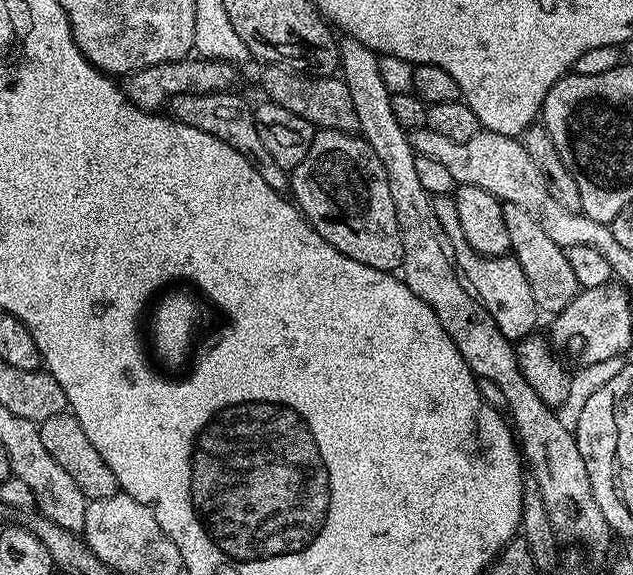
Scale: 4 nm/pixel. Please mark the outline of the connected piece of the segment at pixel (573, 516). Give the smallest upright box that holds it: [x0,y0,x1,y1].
[338,38,614,551]

